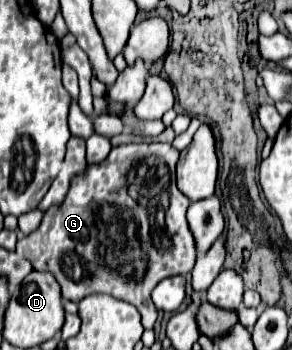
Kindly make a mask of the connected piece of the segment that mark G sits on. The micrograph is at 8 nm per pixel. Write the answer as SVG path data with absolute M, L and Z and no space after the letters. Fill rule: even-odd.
M129 143L129 145L119 145L119 147L113 147L111 153L107 155L107 159L103 163L93 163L93 165L87 165L87 169L79 175L75 175L75 179L71 179L71 187L67 191L67 199L63 199L63 203L55 205L55 207L49 207L43 215L43 221L41 225L25 235L23 239L17 241L17 255L29 259L33 263L33 269L37 271L51 271L55 275L55 279L59 281L61 285L61 291L63 291L63 299L71 299L71 301L81 301L83 297L87 295L93 295L93 293L107 293L107 295L113 295L117 299L123 299L131 305L135 305L143 317L143 327L145 329L151 329L155 319L157 319L157 309L153 307L151 303L151 291L153 287L165 279L165 277L171 277L171 275L185 275L193 269L195 265L195 241L193 241L193 235L187 227L187 219L185 219L185 213L187 213L187 207L189 207L189 201L185 199L185 195L177 189L175 185L175 163L179 159L179 151L173 149L173 145L167 145L167 143ZM131 179L133 179L133 185L135 185L135 199L129 195L129 185L131 185Z

